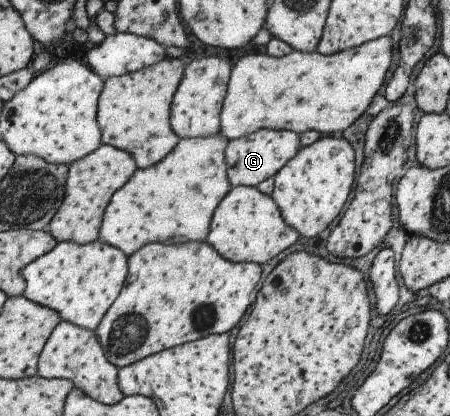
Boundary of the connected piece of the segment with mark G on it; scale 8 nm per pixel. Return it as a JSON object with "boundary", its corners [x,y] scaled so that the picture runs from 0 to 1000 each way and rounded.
{"boundary":[[[578,310],[558,325],[516,334],[500,361],[509,435],[516,447],[547,445],[571,450],[593,428],[609,425],[642,385],[649,385],[662,370],[669,353],[669,332],[653,315]]]}

